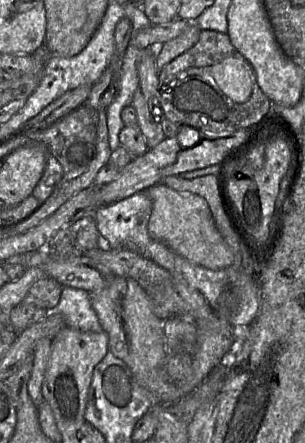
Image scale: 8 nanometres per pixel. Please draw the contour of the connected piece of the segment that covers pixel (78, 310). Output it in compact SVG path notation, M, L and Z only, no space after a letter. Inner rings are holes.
M63 286L59 303L54 310L63 316L66 326L83 332L103 331L92 307L90 293L83 289Z

